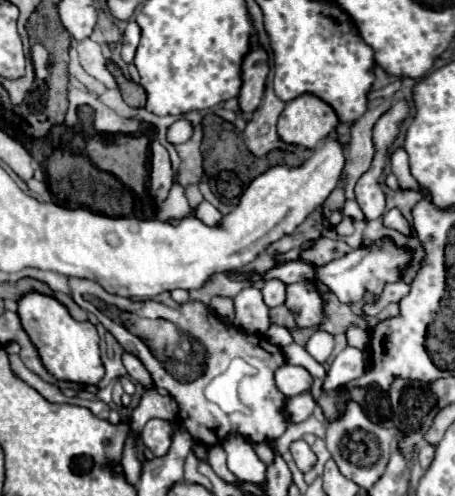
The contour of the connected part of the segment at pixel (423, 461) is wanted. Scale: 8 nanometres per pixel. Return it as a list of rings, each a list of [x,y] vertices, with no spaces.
[[[422,443],[422,445],[420,445],[420,451],[418,451],[418,463],[420,463],[420,467],[422,467],[424,471],[430,467],[432,457],[434,457],[434,447],[428,445],[428,443]]]

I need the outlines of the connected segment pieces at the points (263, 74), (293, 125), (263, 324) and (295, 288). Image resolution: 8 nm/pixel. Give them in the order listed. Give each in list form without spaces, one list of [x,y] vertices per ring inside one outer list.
[[[258,45],[244,57],[242,63],[242,89],[238,95],[242,111],[254,111],[264,95],[264,83],[268,77],[268,55]]]
[[[300,95],[286,103],[278,119],[278,135],[284,143],[314,149],[338,125],[334,109],[316,95]]]
[[[254,287],[242,289],[234,297],[234,305],[236,305],[234,325],[240,331],[264,335],[268,331],[268,327],[272,325],[270,307],[262,301],[262,293],[258,289],[254,289]]]
[[[300,281],[288,285],[286,305],[298,313],[296,323],[300,327],[314,327],[322,323],[322,297],[314,283]]]

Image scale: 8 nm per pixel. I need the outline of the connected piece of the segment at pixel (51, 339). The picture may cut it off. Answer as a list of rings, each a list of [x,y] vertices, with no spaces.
[[[28,293],[18,301],[18,315],[28,337],[36,345],[44,367],[56,379],[70,379],[84,385],[96,385],[104,377],[98,345],[100,337],[92,323],[74,321],[62,303],[58,303],[54,297],[46,297],[40,293]]]

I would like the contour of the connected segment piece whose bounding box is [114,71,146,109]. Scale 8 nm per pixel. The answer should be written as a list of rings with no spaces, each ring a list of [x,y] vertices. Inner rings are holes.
[[[114,71],[114,75],[116,75],[116,81],[118,81],[118,87],[120,87],[120,91],[122,91],[122,97],[124,97],[124,101],[130,105],[130,107],[146,107],[146,91],[138,85],[138,83],[134,83],[134,81],[130,81],[130,79],[126,79],[126,77],[122,77],[122,75],[118,75],[116,71]]]

